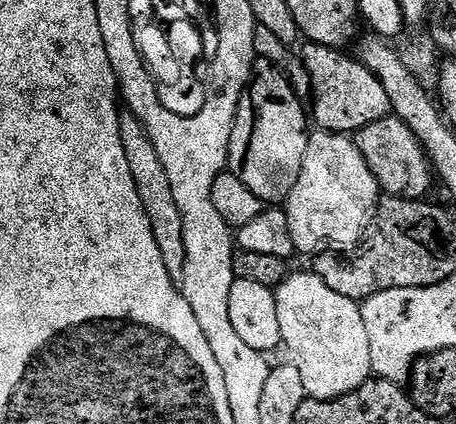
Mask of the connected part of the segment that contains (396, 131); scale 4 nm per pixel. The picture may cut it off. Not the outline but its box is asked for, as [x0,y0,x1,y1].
[353,116,433,200]

